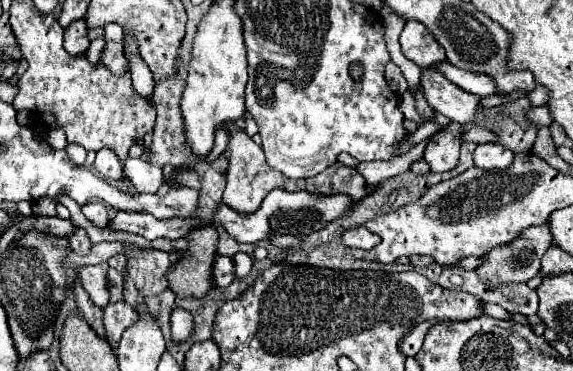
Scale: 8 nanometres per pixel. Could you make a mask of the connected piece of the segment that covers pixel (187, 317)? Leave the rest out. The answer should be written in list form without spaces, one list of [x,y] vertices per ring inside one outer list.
[[[173,308],[171,312],[171,340],[181,344],[193,336],[193,316],[183,308]]]

